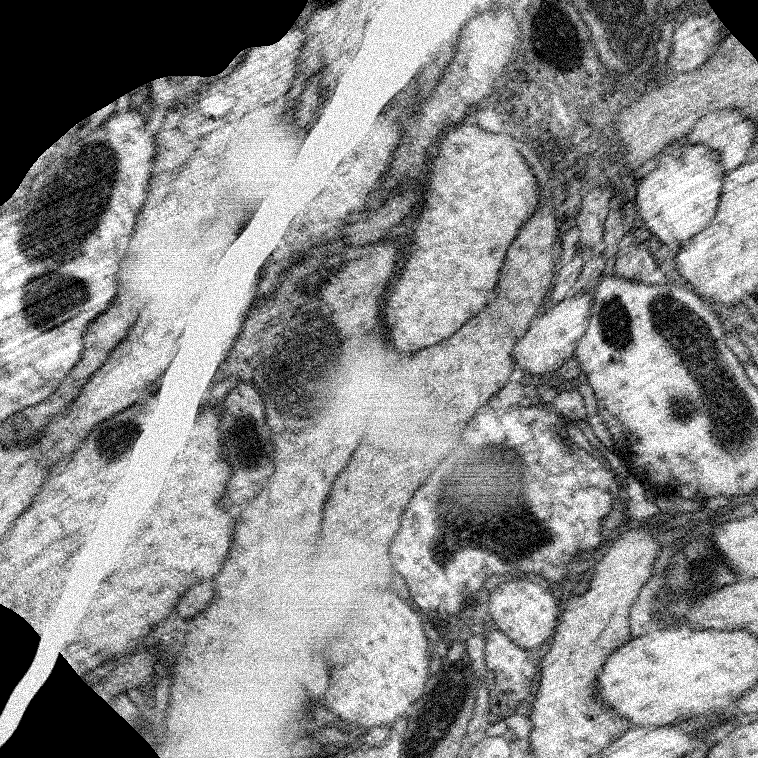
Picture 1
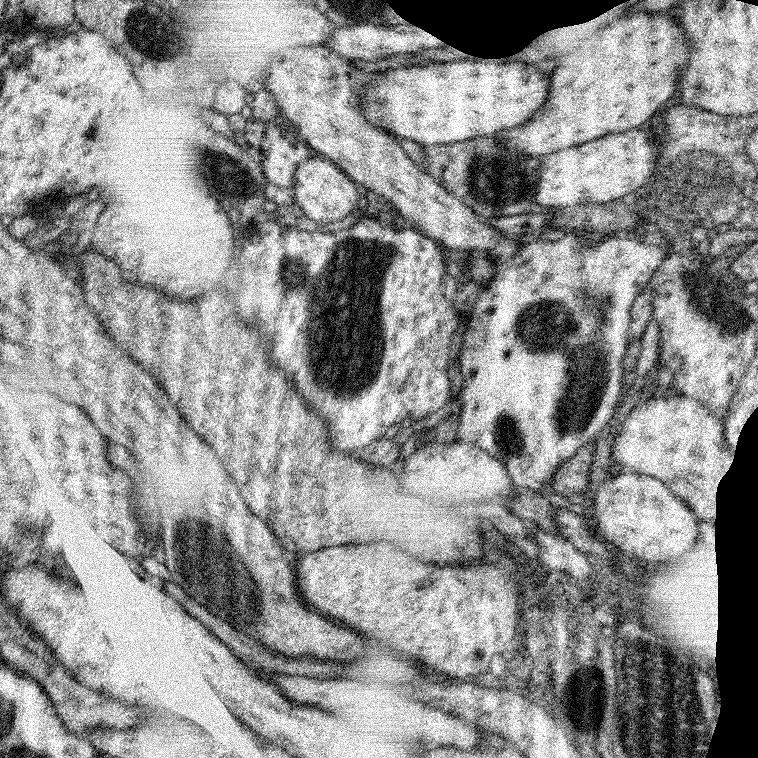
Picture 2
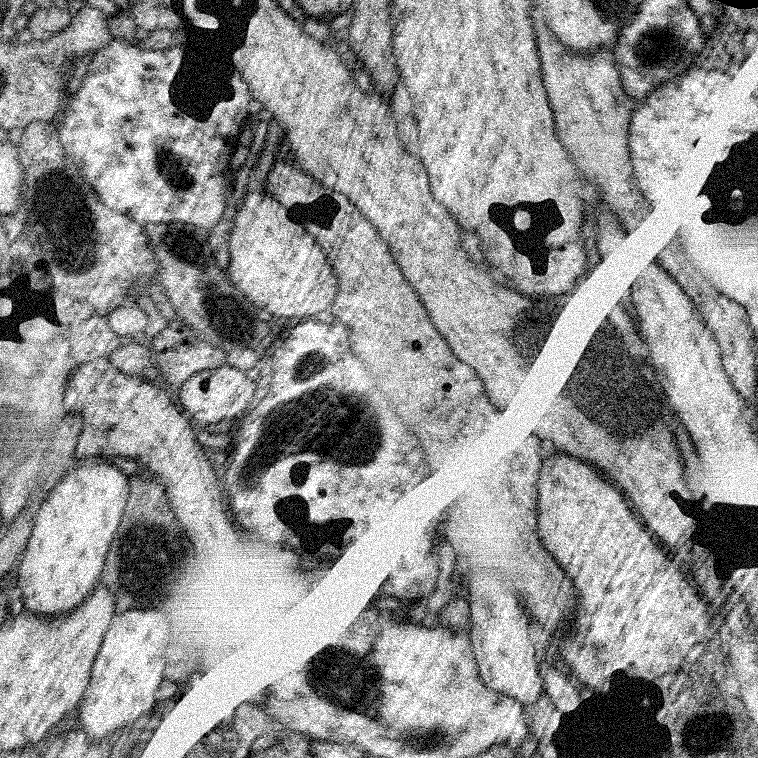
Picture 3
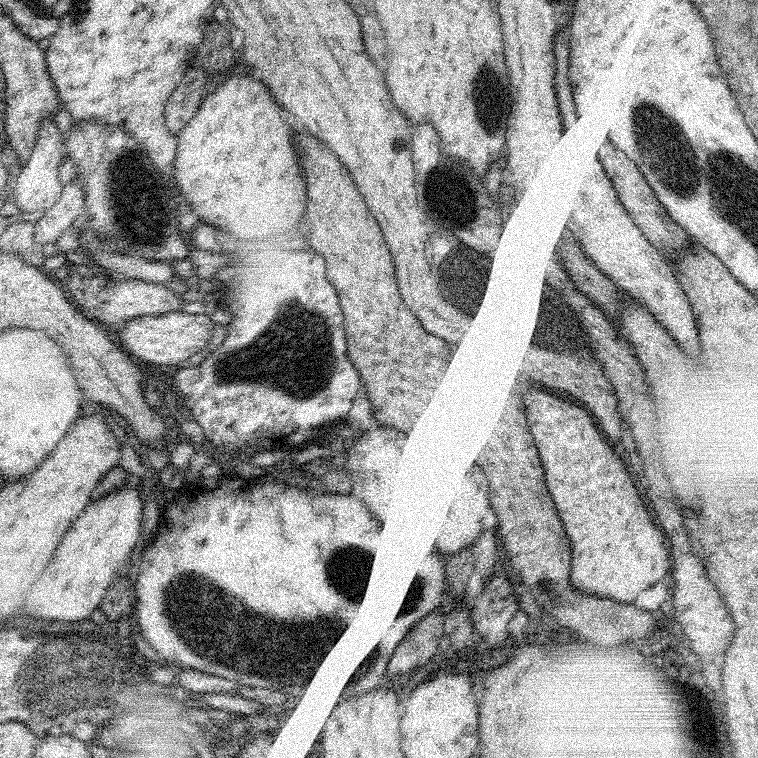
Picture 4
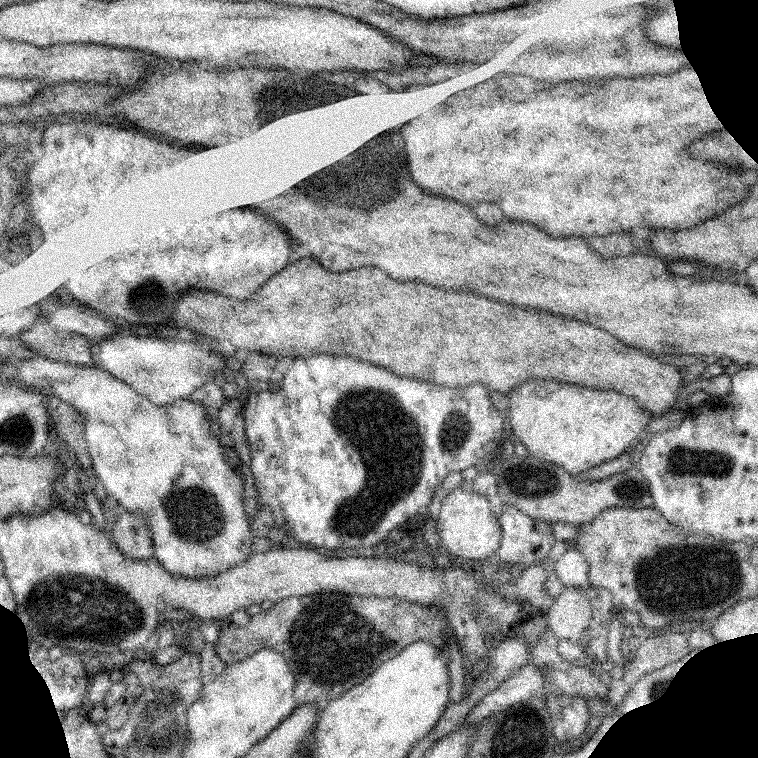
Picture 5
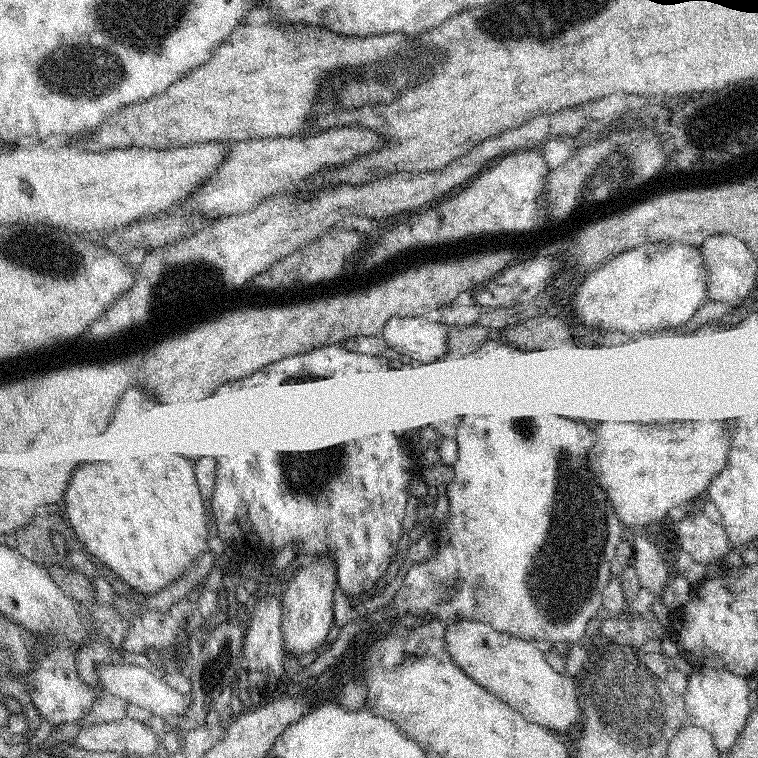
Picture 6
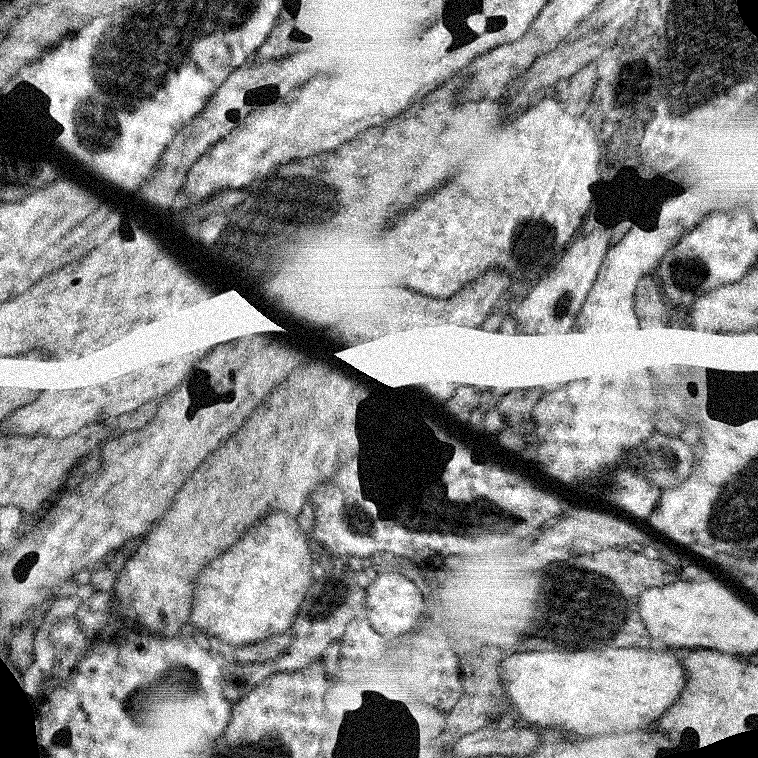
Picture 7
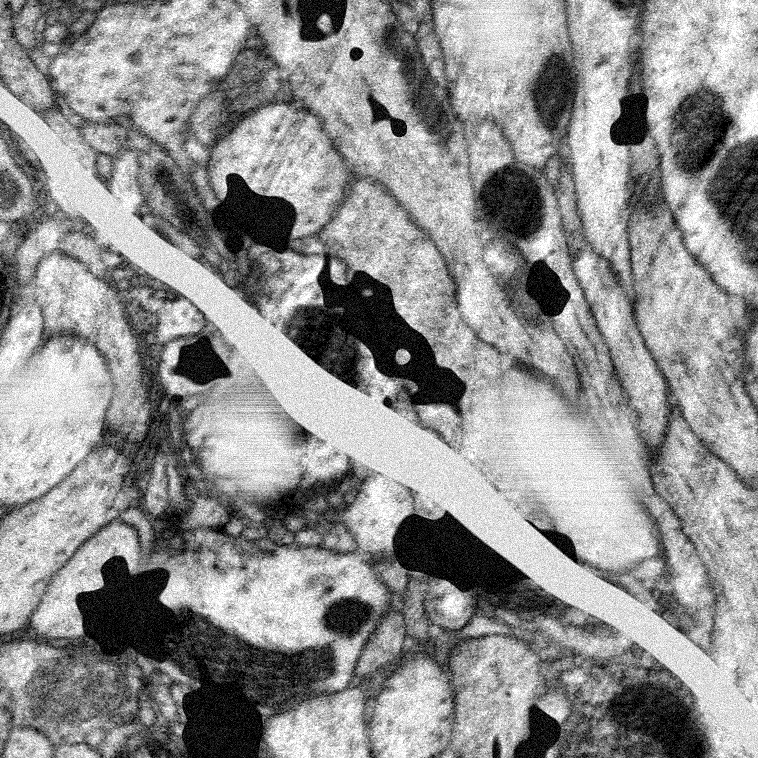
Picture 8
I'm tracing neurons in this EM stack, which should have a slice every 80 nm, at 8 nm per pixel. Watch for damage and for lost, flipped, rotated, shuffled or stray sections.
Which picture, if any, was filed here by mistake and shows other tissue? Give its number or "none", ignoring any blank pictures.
none

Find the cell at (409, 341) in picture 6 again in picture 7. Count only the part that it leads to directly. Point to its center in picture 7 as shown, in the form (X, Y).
(552, 304)

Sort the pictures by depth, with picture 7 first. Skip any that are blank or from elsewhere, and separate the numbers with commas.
7, 5, 3, 2, 1, 4, 8, 6

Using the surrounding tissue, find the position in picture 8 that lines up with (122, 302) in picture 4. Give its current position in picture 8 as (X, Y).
(160, 318)

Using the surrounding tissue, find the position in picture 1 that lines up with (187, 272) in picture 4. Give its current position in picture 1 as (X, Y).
(462, 640)

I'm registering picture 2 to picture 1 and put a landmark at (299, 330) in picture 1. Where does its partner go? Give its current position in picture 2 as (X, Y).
(226, 601)

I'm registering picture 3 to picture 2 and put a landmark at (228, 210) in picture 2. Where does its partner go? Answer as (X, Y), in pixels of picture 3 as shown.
(265, 311)

